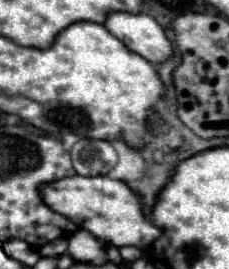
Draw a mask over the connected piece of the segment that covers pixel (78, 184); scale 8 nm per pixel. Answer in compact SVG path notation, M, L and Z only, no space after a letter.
M75 174L71 178L45 184L41 192L43 192L45 204L51 206L51 210L71 218L79 228L89 230L95 238L107 244L113 244L117 248L151 246L163 232L145 216L141 198L125 182L113 180L109 176L77 176Z

